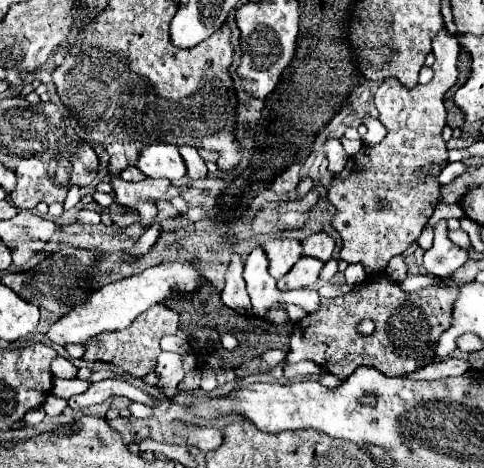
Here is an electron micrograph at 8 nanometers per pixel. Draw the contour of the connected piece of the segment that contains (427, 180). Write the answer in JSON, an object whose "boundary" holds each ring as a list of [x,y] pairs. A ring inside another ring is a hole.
{"boundary":[[[441,29],[433,37],[432,53],[435,57],[431,66],[433,78],[427,85],[407,89],[405,85],[399,85],[395,77],[381,83],[375,93],[375,107],[379,111],[379,121],[387,127],[387,137],[353,155],[345,171],[335,175],[329,185],[327,199],[337,209],[333,227],[343,237],[339,259],[347,263],[363,263],[367,273],[381,273],[391,257],[401,255],[413,241],[417,241],[439,199],[441,185],[435,181],[437,173],[419,169],[447,159],[447,143],[441,135],[447,119],[443,95],[457,81],[459,43],[455,35]],[[377,199],[387,201],[385,211],[375,209]]]}

